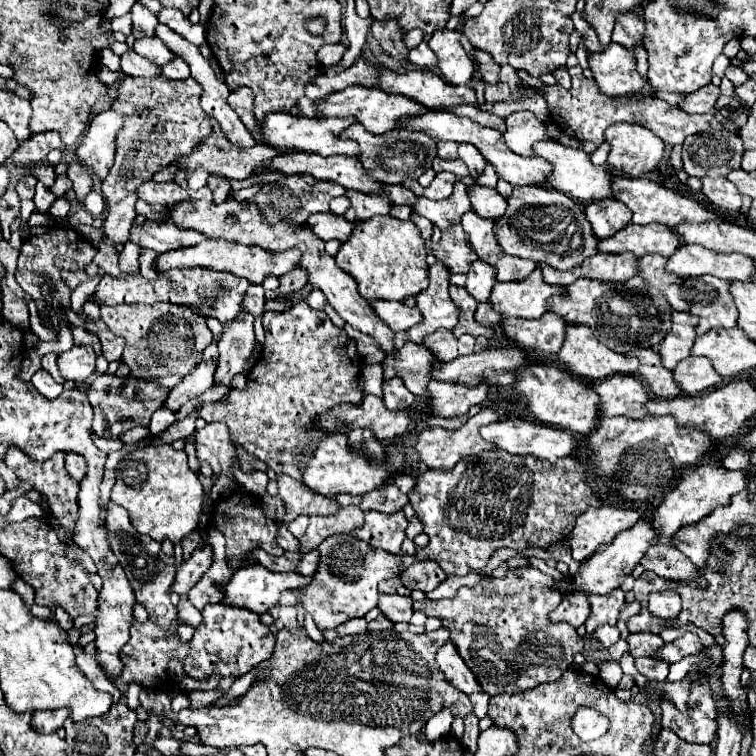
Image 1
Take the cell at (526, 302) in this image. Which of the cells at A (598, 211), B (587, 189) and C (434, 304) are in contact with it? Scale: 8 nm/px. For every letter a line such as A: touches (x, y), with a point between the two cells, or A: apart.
A: apart
B: apart
C: apart

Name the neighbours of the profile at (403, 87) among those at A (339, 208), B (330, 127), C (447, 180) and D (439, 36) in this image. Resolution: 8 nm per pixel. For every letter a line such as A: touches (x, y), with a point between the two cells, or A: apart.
A: apart
B: apart
C: apart
D: touches (451, 84)

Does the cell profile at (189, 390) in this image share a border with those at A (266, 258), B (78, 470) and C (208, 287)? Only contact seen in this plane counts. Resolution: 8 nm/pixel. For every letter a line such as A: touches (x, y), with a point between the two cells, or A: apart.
A: apart
B: apart
C: apart

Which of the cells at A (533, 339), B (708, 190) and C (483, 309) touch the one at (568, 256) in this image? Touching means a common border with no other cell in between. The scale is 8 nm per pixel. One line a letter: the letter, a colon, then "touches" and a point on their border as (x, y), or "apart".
A: apart
B: apart
C: apart

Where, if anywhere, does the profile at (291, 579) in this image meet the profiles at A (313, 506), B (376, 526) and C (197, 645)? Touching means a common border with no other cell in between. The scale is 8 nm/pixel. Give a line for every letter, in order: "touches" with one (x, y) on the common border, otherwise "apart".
A: apart
B: apart
C: touches (242, 608)

